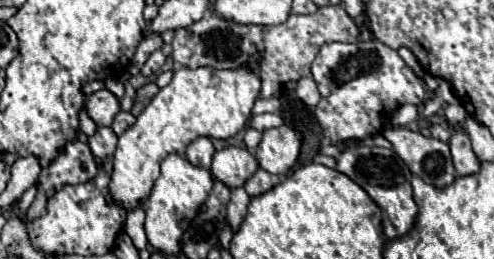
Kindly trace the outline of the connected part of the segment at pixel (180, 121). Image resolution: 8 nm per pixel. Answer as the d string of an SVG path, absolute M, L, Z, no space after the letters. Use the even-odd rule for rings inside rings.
M179 68L171 84L159 90L149 106L137 116L135 124L119 136L113 154L113 172L109 182L109 204L121 204L131 212L149 198L153 182L159 176L161 160L171 154L185 154L185 148L199 136L231 138L245 128L253 102L259 96L261 80L255 70L215 70L215 68Z

